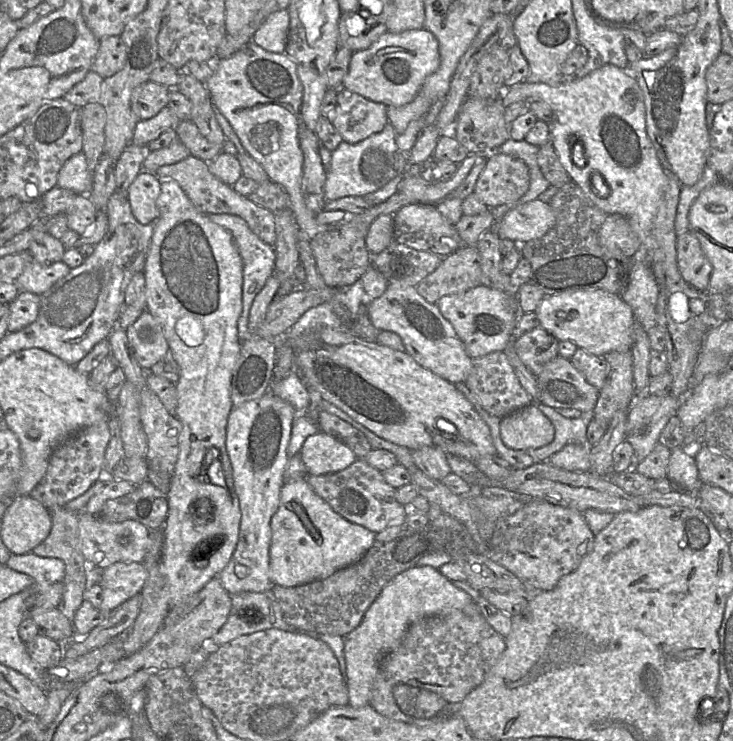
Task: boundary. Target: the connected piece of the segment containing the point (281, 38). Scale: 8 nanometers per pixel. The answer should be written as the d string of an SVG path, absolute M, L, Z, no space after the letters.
M287 9L274 12L255 31L252 42L268 52L284 53L288 28L289 14Z

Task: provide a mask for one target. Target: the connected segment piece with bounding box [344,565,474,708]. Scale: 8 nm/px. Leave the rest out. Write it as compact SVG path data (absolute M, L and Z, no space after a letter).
M415 565L395 576L366 611L361 623L344 637L349 705L360 708L370 704L371 688L381 661L399 647L413 623L423 618L463 610L472 601L469 594L454 586L439 569L431 566Z

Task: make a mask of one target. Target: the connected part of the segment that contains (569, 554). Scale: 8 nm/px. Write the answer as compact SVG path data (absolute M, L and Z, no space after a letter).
M531 499L513 514L498 519L488 542L488 554L530 589L550 591L592 551L594 536L584 513L543 499Z

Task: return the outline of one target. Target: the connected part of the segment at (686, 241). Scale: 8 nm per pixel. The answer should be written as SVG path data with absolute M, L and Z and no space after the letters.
M691 231L676 238L677 264L683 279L701 292L708 292L712 265Z

